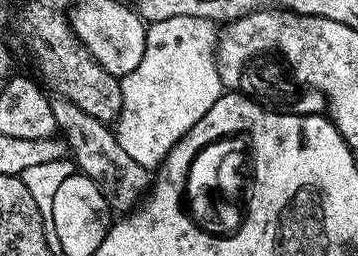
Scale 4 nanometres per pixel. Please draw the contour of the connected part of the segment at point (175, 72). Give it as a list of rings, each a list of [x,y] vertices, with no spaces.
[[[172,16],[170,20],[157,20],[147,26],[145,36],[145,56],[141,56],[141,64],[133,68],[121,79],[121,112],[114,122],[115,139],[125,148],[132,160],[137,160],[148,172],[162,166],[169,152],[184,136],[217,104],[217,100],[225,93],[219,75],[219,59],[217,57],[217,26],[209,20],[197,20],[197,16]]]

